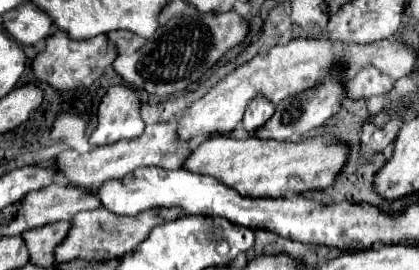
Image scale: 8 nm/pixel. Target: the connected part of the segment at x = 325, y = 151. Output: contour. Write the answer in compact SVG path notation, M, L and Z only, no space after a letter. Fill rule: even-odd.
M212 136L196 146L188 156L190 158L184 160L182 168L194 174L214 176L242 196L282 198L330 186L348 158L348 148L330 136L316 136L302 142L274 142L254 136L244 140L234 136Z

